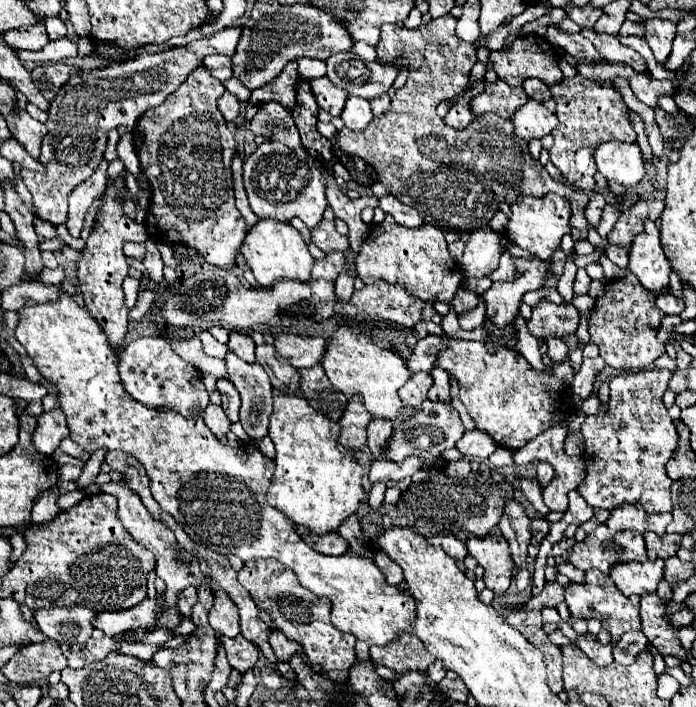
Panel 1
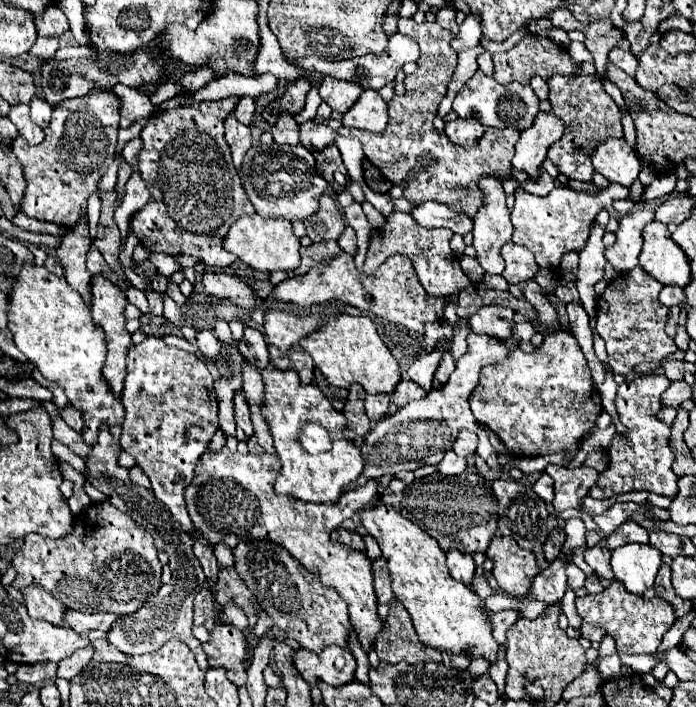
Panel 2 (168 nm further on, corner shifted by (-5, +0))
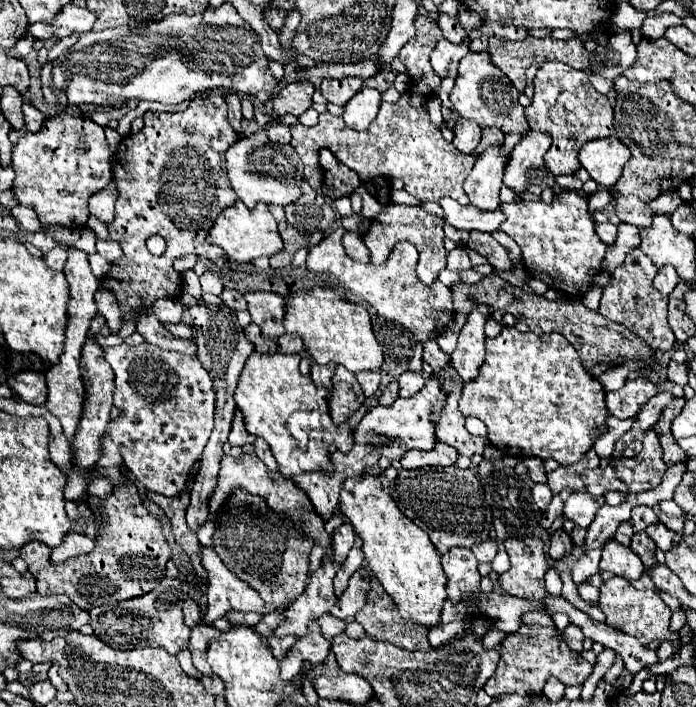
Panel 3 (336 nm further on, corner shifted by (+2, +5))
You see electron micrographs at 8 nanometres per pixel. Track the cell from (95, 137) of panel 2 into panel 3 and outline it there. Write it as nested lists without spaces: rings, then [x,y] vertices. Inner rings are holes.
[[[61,112],[45,120],[35,134],[23,134],[13,148],[15,182],[13,192],[19,204],[35,210],[41,224],[81,230],[87,224],[87,202],[93,194],[103,190],[111,178],[111,152],[105,142],[103,126],[75,114]]]

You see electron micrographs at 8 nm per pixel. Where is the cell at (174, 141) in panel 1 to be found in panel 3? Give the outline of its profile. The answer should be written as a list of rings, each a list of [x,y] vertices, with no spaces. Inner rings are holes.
[[[223,96],[193,98],[181,112],[145,112],[143,130],[121,140],[111,162],[119,194],[115,218],[107,224],[107,230],[109,238],[121,246],[123,256],[111,262],[109,272],[101,278],[101,288],[115,294],[121,316],[137,316],[161,298],[179,298],[183,278],[173,268],[173,260],[185,254],[203,258],[221,258],[225,254],[205,238],[217,212],[237,200],[225,176],[225,152],[237,140],[239,134],[227,122]],[[153,234],[167,240],[163,256],[149,256],[145,242]]]

